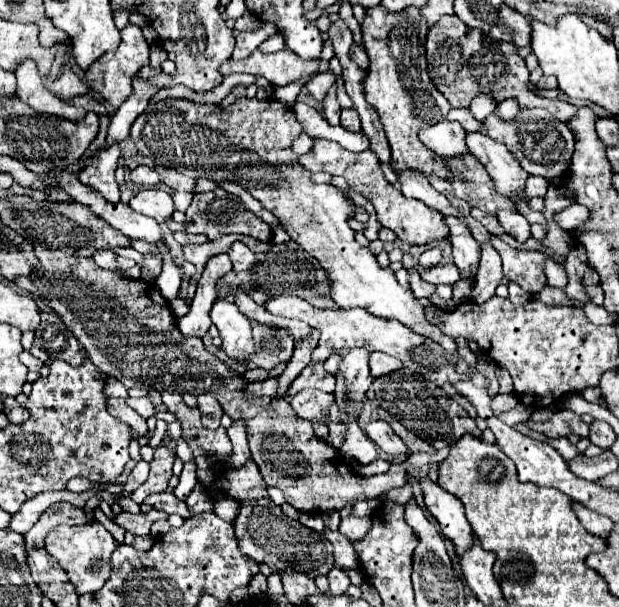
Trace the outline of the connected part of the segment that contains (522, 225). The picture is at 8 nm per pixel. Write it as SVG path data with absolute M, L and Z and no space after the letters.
M501 210L497 214L497 220L501 222L501 226L505 228L505 232L509 236L513 236L517 242L525 242L531 232L529 232L529 222L519 214L519 212L509 212L509 210Z

